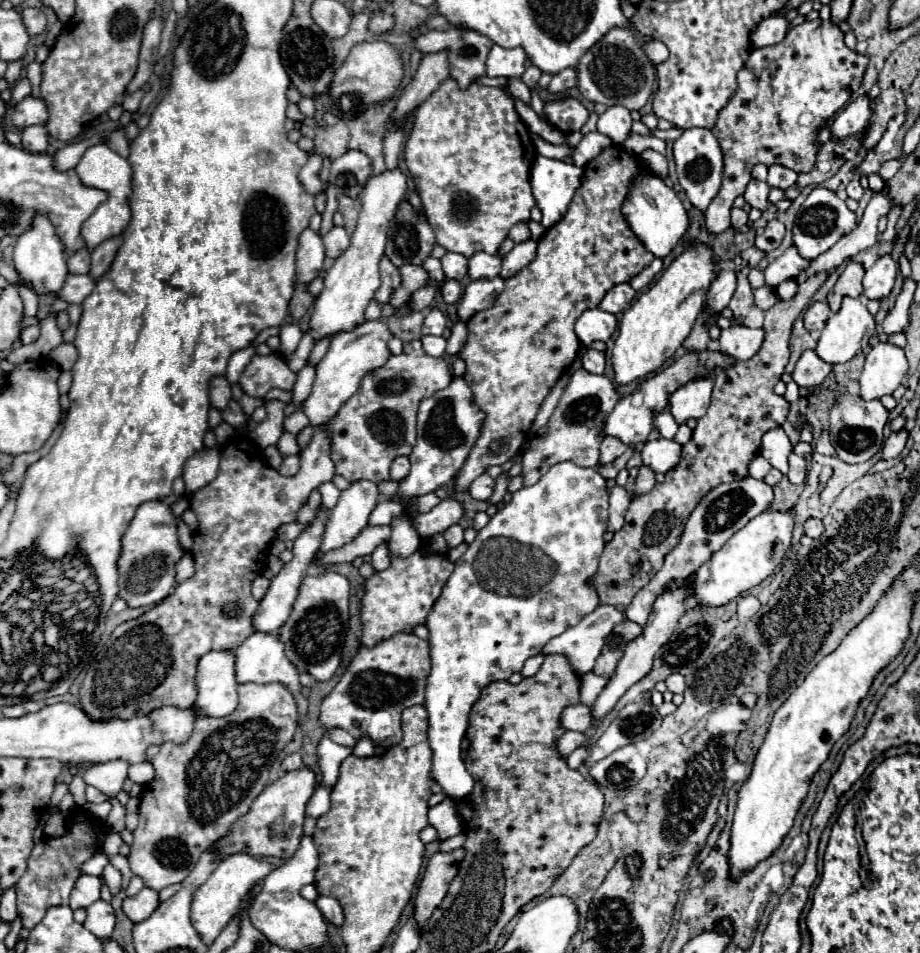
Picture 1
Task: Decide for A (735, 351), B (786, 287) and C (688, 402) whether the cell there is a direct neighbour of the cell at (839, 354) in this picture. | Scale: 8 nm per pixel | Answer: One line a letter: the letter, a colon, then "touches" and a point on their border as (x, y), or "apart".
A: apart
B: apart
C: apart

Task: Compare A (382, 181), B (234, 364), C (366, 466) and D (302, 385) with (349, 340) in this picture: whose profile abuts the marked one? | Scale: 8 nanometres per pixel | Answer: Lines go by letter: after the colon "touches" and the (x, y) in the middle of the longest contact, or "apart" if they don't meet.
A: touches (350, 329)
B: apart
C: touches (354, 392)
D: touches (311, 387)

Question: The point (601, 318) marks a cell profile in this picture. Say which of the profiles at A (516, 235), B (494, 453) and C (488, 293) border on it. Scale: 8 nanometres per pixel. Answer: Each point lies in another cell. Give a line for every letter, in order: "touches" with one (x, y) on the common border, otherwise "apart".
A: apart
B: touches (577, 319)
C: apart

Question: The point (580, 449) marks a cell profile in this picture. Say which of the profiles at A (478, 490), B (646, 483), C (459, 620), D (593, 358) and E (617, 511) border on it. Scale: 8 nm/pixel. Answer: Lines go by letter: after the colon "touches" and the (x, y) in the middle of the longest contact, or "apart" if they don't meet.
A: apart
B: apart
C: touches (559, 463)
D: touches (590, 373)
E: apart

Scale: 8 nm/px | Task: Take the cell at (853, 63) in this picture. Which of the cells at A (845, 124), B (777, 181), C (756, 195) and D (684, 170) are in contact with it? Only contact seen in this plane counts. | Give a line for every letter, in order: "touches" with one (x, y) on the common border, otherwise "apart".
A: touches (839, 111)
B: touches (785, 166)
C: touches (746, 185)
D: touches (723, 167)

